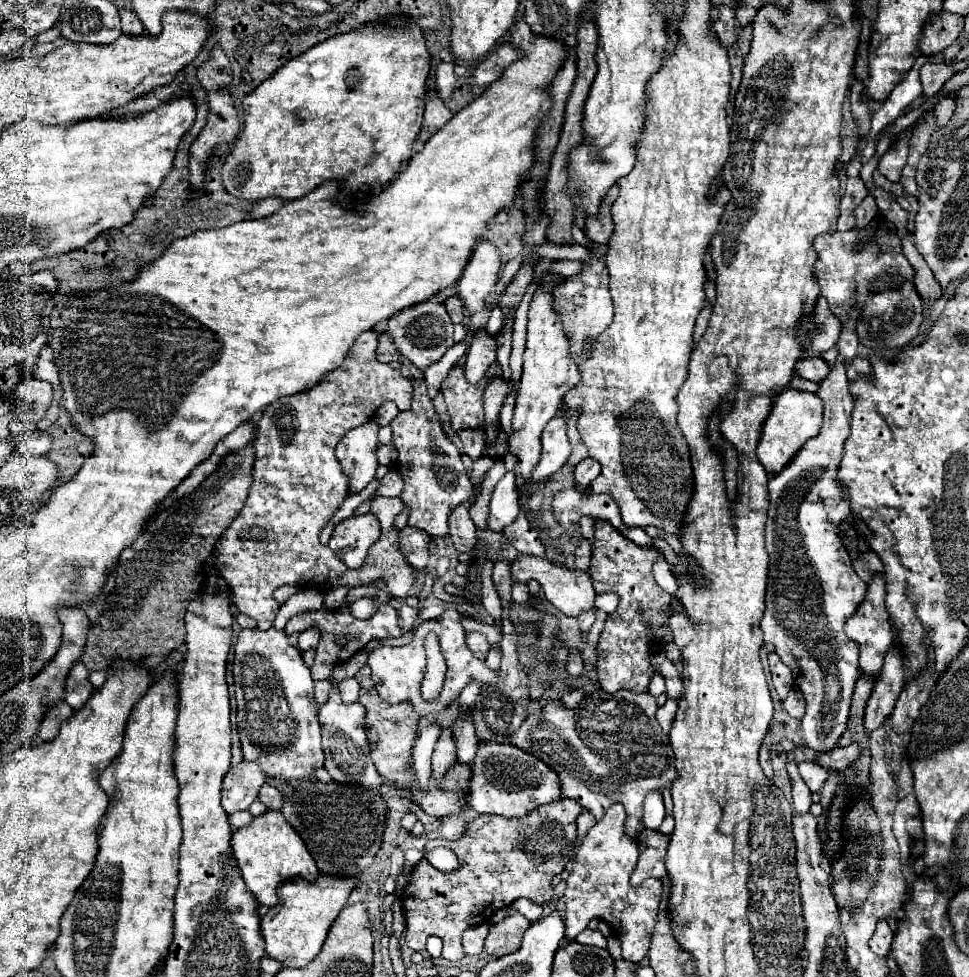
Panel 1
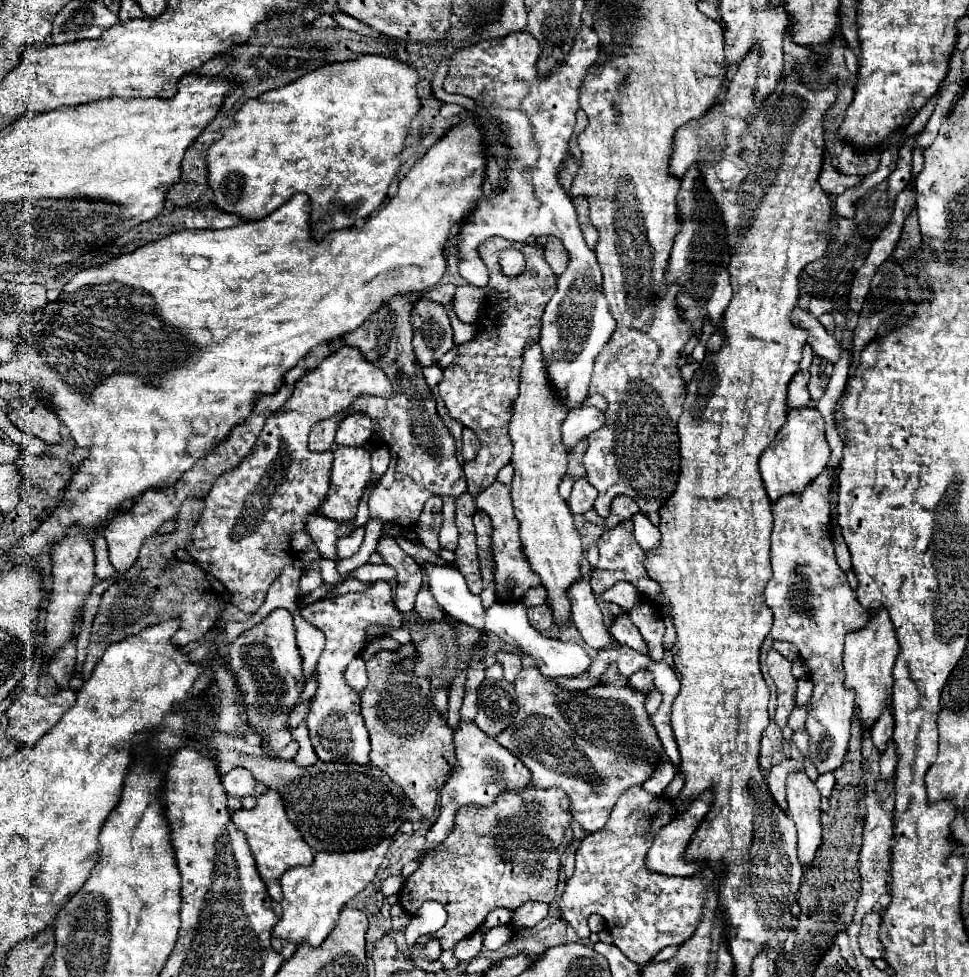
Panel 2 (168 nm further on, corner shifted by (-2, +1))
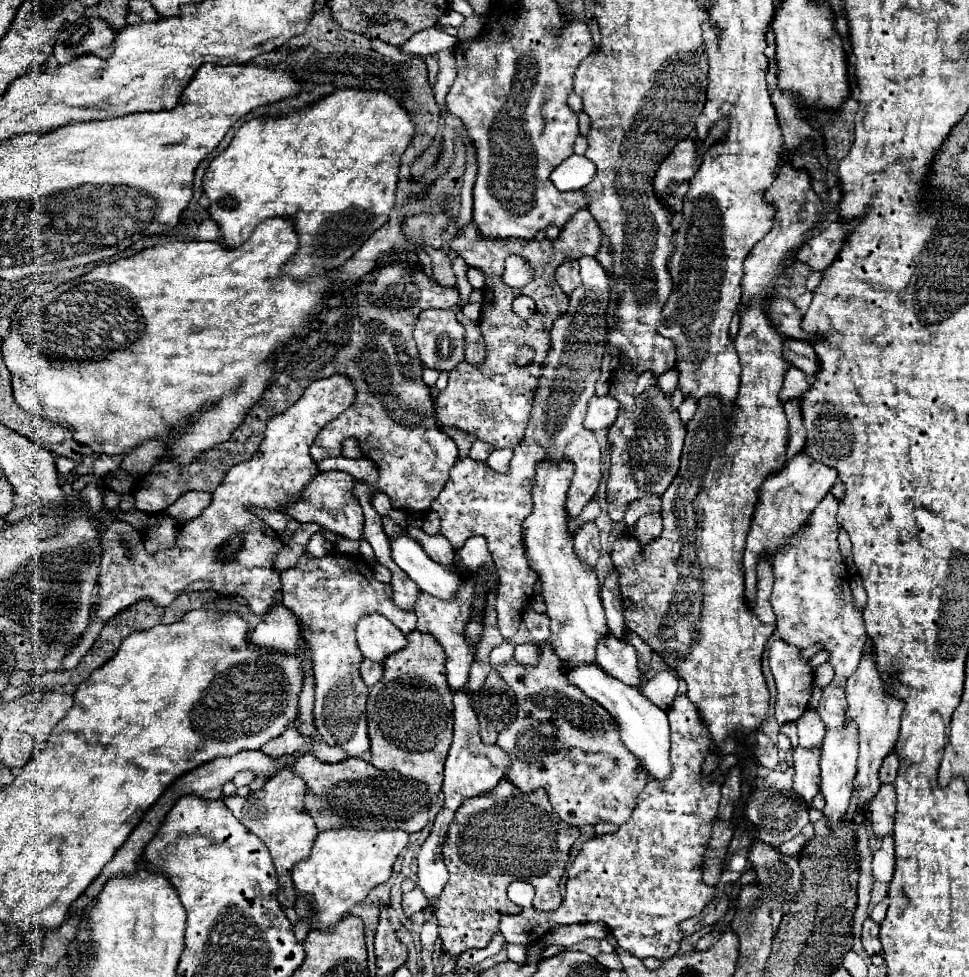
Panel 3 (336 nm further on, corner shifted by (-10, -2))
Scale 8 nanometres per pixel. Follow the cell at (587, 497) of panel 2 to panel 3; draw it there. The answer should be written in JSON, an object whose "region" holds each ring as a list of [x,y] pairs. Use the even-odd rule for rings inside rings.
{"region":[[[588,522],[578,530],[574,538],[574,550],[580,562],[584,562],[588,568],[596,568],[600,558],[600,536],[594,522]]]}

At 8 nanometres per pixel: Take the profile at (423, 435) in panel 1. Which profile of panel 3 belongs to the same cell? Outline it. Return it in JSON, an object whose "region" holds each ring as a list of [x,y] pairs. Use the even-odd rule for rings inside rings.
{"region":[[[406,250],[394,264],[364,274],[354,286],[344,290],[344,302],[338,308],[320,312],[316,318],[318,326],[304,336],[304,344],[298,350],[280,348],[274,354],[276,368],[264,394],[256,400],[232,436],[224,444],[202,452],[188,466],[176,462],[156,462],[150,472],[138,480],[134,490],[136,508],[146,514],[156,514],[166,510],[190,490],[214,492],[232,466],[252,458],[254,452],[250,450],[254,450],[256,440],[262,440],[264,426],[272,416],[282,414],[288,406],[292,406],[314,380],[344,374],[352,380],[356,398],[346,412],[320,430],[318,440],[310,446],[310,454],[314,460],[342,456],[342,442],[354,438],[360,440],[358,444],[362,454],[378,466],[379,479],[375,487],[364,480],[356,480],[352,486],[366,518],[362,538],[374,548],[378,564],[384,564],[392,572],[396,604],[400,608],[412,608],[420,588],[416,588],[406,572],[400,572],[400,568],[392,564],[392,558],[388,556],[388,536],[384,534],[380,516],[372,506],[372,494],[377,489],[390,496],[396,510],[424,514],[428,512],[428,504],[432,504],[448,482],[448,472],[458,460],[456,442],[434,424],[432,394],[422,382],[422,360],[412,338],[414,322],[422,310],[454,308],[456,302],[456,290],[432,284],[432,280],[424,274],[418,264],[416,250]]]}

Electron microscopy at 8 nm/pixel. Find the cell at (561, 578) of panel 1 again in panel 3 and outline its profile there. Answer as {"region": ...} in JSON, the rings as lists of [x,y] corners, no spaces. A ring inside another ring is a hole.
{"region":[[[606,636],[596,650],[596,660],[608,676],[640,690],[642,674],[636,666],[636,650],[630,644],[620,642],[614,636]]]}

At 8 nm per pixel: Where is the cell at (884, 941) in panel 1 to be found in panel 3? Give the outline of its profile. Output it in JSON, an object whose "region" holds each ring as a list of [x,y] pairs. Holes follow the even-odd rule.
{"region":[[[866,918],[864,920],[864,924],[862,924],[862,946],[864,946],[864,950],[872,956],[872,954],[880,954],[882,952],[882,944],[880,944],[880,940],[878,940],[878,924],[876,922],[872,922],[870,918]]]}

